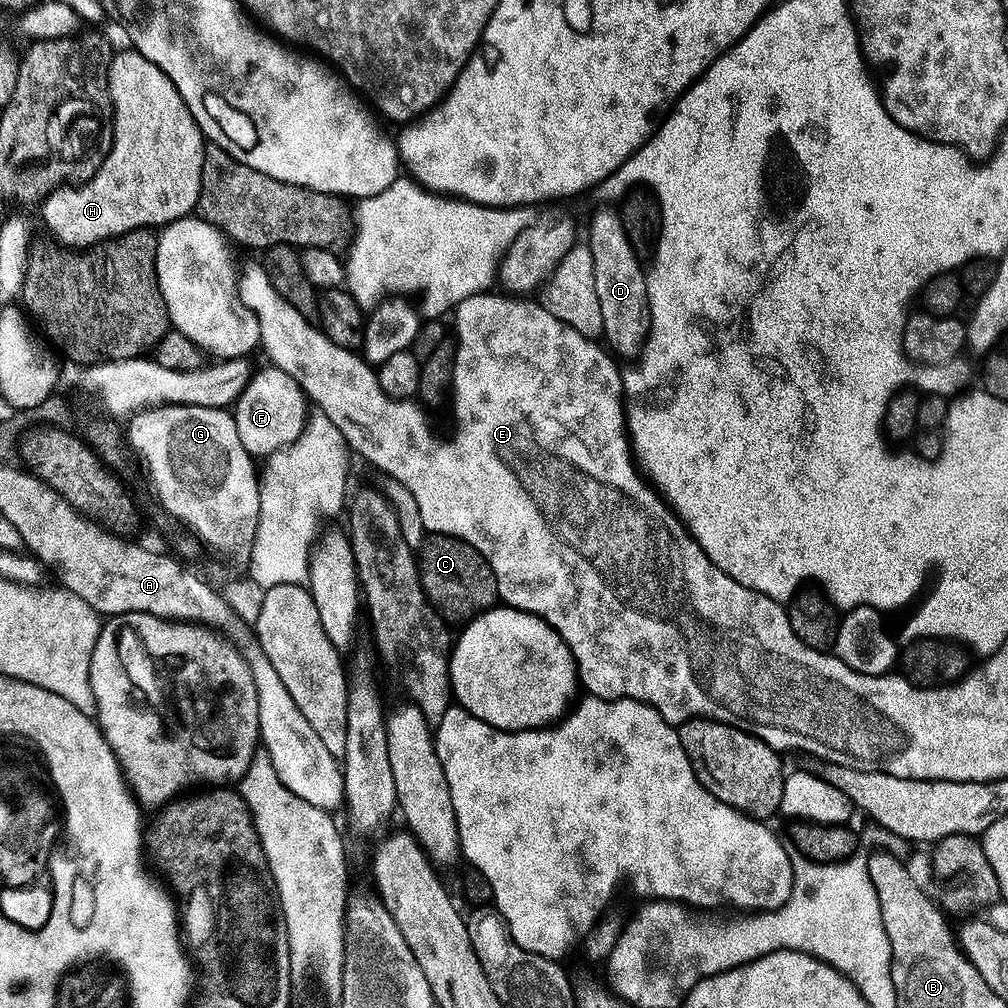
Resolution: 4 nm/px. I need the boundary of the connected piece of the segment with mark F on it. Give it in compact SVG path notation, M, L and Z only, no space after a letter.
M266 366L261 372L259 369L234 402L238 438L242 438L242 446L254 458L267 458L279 448L301 439L305 435L304 426L308 424L307 407L307 397L295 376L273 366Z

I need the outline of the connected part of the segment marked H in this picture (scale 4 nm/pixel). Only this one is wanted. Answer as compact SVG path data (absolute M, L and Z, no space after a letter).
M117 51L108 65L107 95L112 98L114 131L112 149L94 175L82 184L55 188L42 202L44 224L57 245L83 250L102 240L145 226L163 226L189 215L200 203L200 179L206 137L190 114L174 82L142 53Z

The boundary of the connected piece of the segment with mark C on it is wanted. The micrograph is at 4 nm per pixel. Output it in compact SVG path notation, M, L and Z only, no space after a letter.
M429 535L418 549L418 567L428 601L445 621L452 623L453 620L456 626L460 626L481 612L497 607L500 591L494 570L484 555L464 540L457 540L454 536Z

